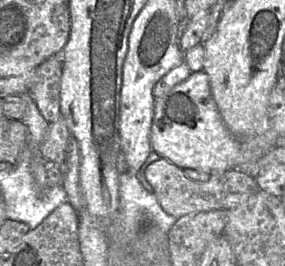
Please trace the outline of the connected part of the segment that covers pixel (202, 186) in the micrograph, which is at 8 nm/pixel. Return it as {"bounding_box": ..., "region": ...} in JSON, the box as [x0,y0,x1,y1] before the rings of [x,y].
{"bounding_box":[145,157,259,218],"region":[[[163,157],[146,168],[145,177],[153,187],[153,193],[162,209],[176,218],[211,210],[232,209],[259,189],[254,177],[243,169],[212,174],[206,182],[198,182],[188,178],[182,168]]]}

